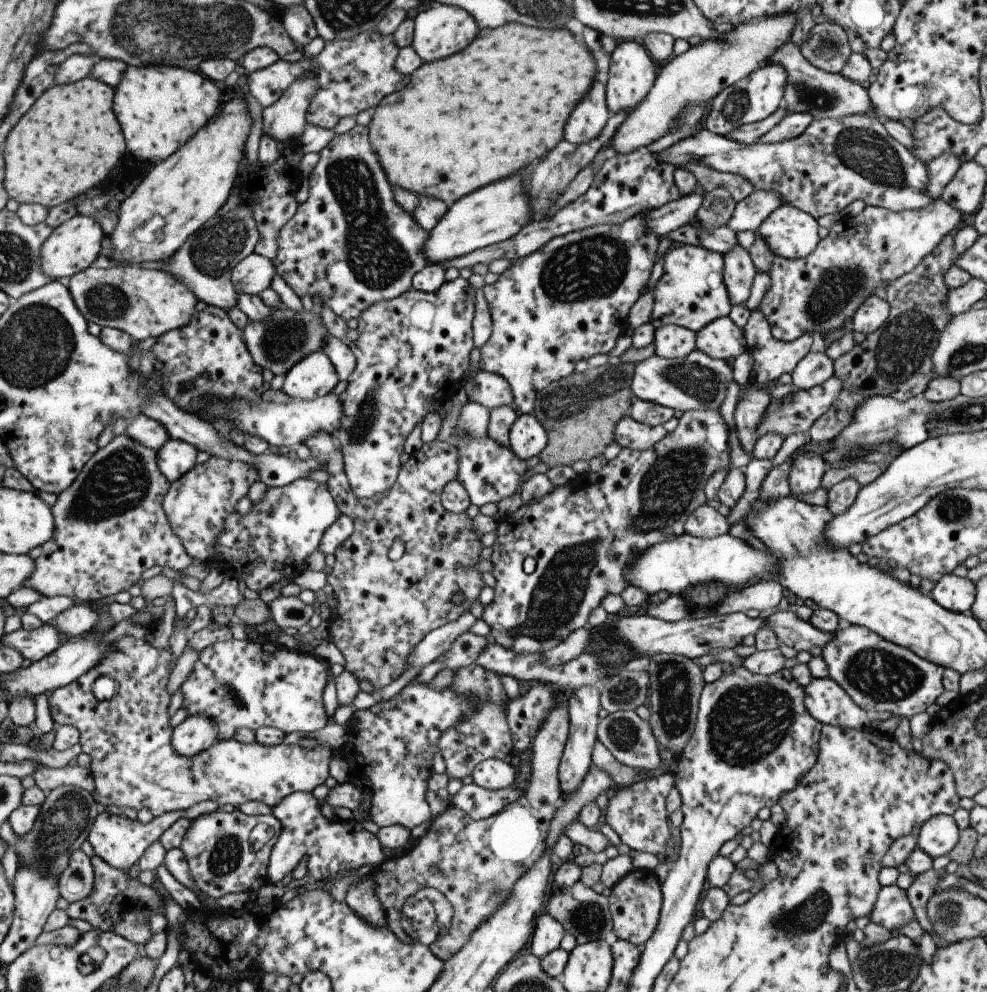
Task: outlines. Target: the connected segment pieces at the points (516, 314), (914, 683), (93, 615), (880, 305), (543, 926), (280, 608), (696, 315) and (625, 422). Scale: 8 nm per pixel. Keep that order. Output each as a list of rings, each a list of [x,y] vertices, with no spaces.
[[[649,209],[643,210],[643,212],[639,212],[639,214],[631,216],[631,218],[627,218],[621,224],[612,226],[595,225],[579,231],[569,232],[565,236],[561,236],[561,248],[557,248],[555,252],[543,254],[541,248],[539,248],[525,257],[511,260],[510,266],[499,274],[496,282],[491,285],[485,285],[481,289],[491,318],[491,336],[487,338],[485,344],[478,348],[479,370],[497,374],[497,376],[501,376],[509,384],[513,398],[512,402],[521,414],[529,414],[531,412],[535,396],[538,396],[538,393],[542,392],[543,388],[547,387],[547,384],[551,384],[551,382],[566,378],[569,374],[572,374],[576,362],[586,360],[590,356],[595,356],[595,354],[607,354],[615,346],[617,338],[627,328],[630,307],[647,289],[649,275],[654,265],[653,261],[656,258],[656,249],[660,241],[660,235],[653,234],[645,226],[645,216],[647,214],[649,214]]]
[[[850,625],[843,630],[836,630],[831,640],[827,640],[821,648],[820,658],[827,666],[827,675],[840,688],[843,688],[846,696],[863,712],[889,712],[889,714],[911,720],[915,714],[926,712],[927,706],[935,703],[936,698],[943,692],[942,673],[943,668],[922,660],[909,650],[892,644],[877,636],[875,632],[867,628]]]
[[[75,604],[55,616],[50,623],[63,637],[75,637],[90,631],[99,619],[97,612],[89,605]]]
[[[869,296],[855,310],[851,320],[852,332],[861,332],[863,335],[874,332],[881,324],[886,323],[889,306],[883,297]]]
[[[540,914],[535,920],[529,952],[537,959],[560,947],[560,941],[565,932],[563,926],[549,914]]]
[[[280,596],[268,604],[271,618],[282,631],[286,628],[297,629],[299,635],[311,630],[308,621],[312,615],[312,606],[303,604],[297,596]]]
[[[701,246],[669,248],[663,256],[663,274],[655,284],[650,323],[673,324],[697,333],[713,320],[729,315],[732,306],[722,280],[723,256]]]
[[[626,415],[613,428],[614,442],[621,448],[639,451],[651,448],[666,434],[667,432],[661,425],[647,426],[647,424],[635,422]]]

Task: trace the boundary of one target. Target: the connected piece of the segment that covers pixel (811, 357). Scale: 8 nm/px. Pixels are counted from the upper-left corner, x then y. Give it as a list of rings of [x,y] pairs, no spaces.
[[[809,352],[791,372],[794,390],[809,389],[823,384],[833,375],[833,362],[823,352]]]

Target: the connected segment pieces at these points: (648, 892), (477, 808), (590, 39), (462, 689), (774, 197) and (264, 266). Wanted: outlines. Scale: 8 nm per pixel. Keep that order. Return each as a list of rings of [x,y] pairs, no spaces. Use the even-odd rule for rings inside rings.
[[[632,869],[617,880],[607,896],[608,910],[613,926],[613,935],[640,948],[648,939],[659,919],[661,907],[660,882],[653,871]]]
[[[474,783],[462,785],[455,796],[449,797],[450,805],[465,812],[471,820],[486,820],[500,812],[523,794],[519,788],[513,784],[501,790],[484,790]]]
[[[583,28],[583,44],[587,52],[591,52],[597,68],[596,80],[604,84],[608,79],[608,65],[610,62],[611,52],[615,49],[615,40],[611,36],[599,34],[593,28]]]
[[[477,664],[461,667],[454,670],[453,680],[450,683],[451,690],[469,698],[475,702],[473,712],[469,718],[457,722],[455,726],[449,726],[441,734],[437,745],[438,752],[445,764],[445,774],[448,778],[461,780],[463,777],[471,775],[473,768],[489,758],[495,758],[505,763],[511,758],[511,738],[509,738],[509,728],[505,724],[505,700],[508,700],[501,680],[495,672],[487,671]]]
[[[753,191],[744,200],[736,202],[731,218],[725,226],[733,233],[754,232],[760,223],[780,205],[781,198],[777,192]]]
[[[252,252],[235,264],[229,280],[235,292],[259,295],[270,287],[275,273],[271,260]]]

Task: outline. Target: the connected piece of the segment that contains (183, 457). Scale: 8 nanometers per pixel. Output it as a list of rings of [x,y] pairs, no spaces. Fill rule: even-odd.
[[[168,439],[156,452],[157,468],[169,483],[193,468],[198,453],[191,444],[173,439]]]

